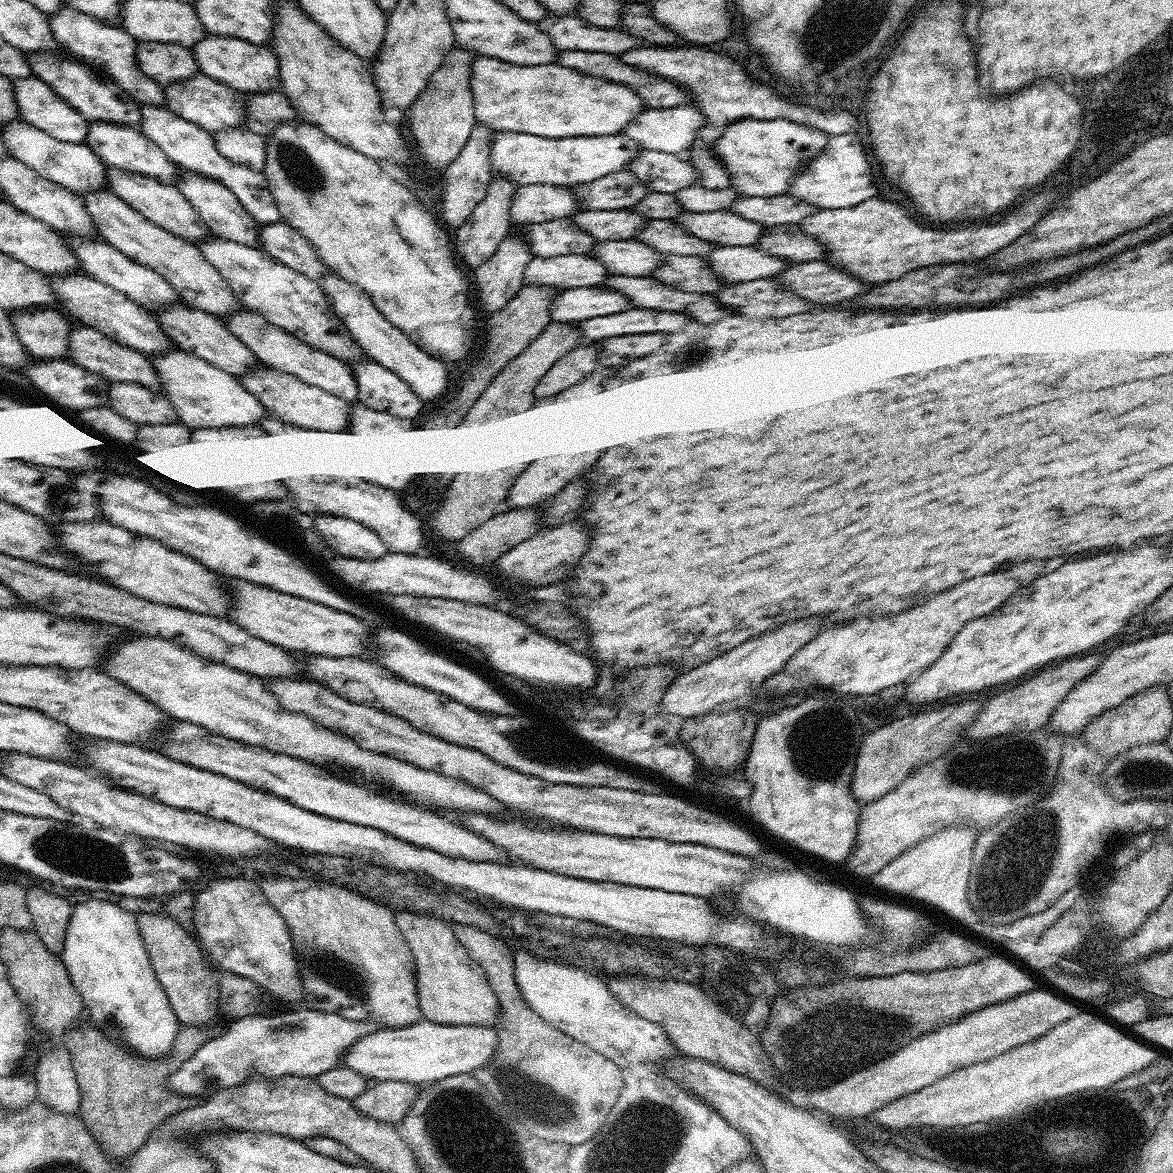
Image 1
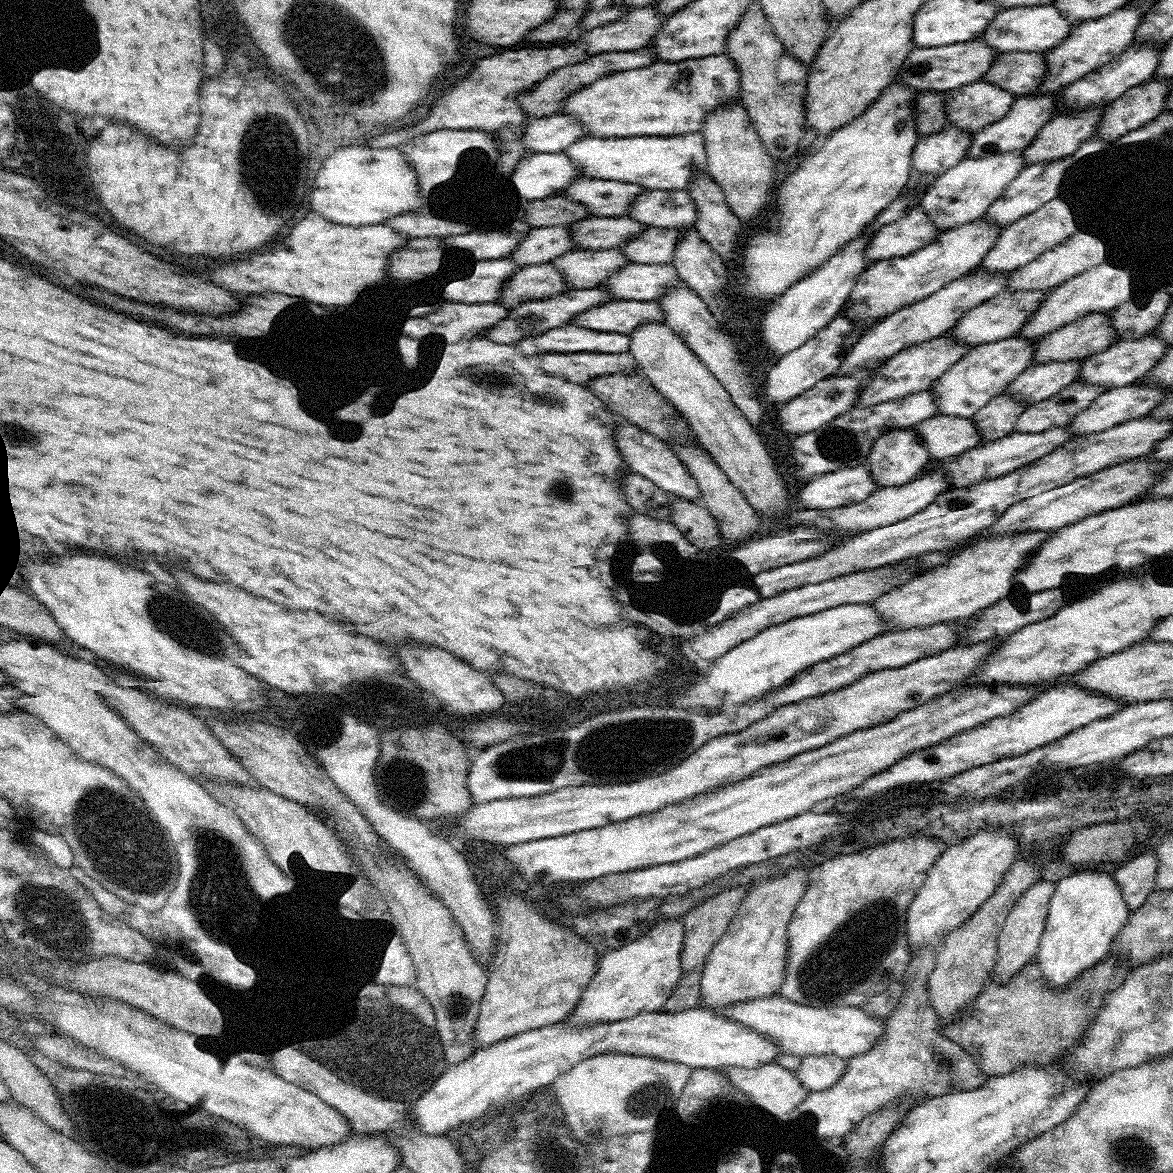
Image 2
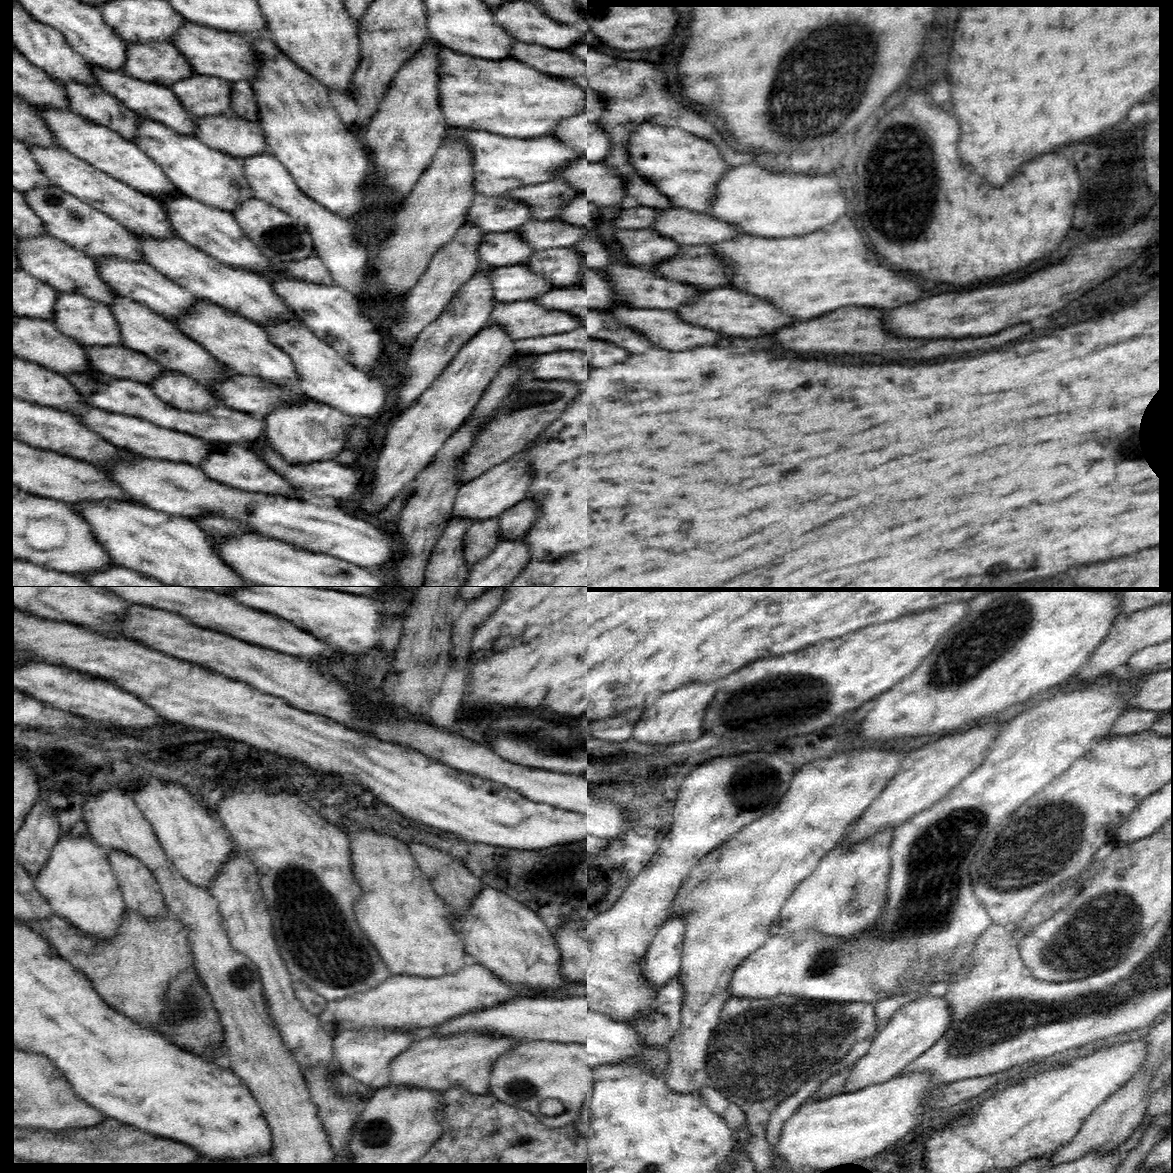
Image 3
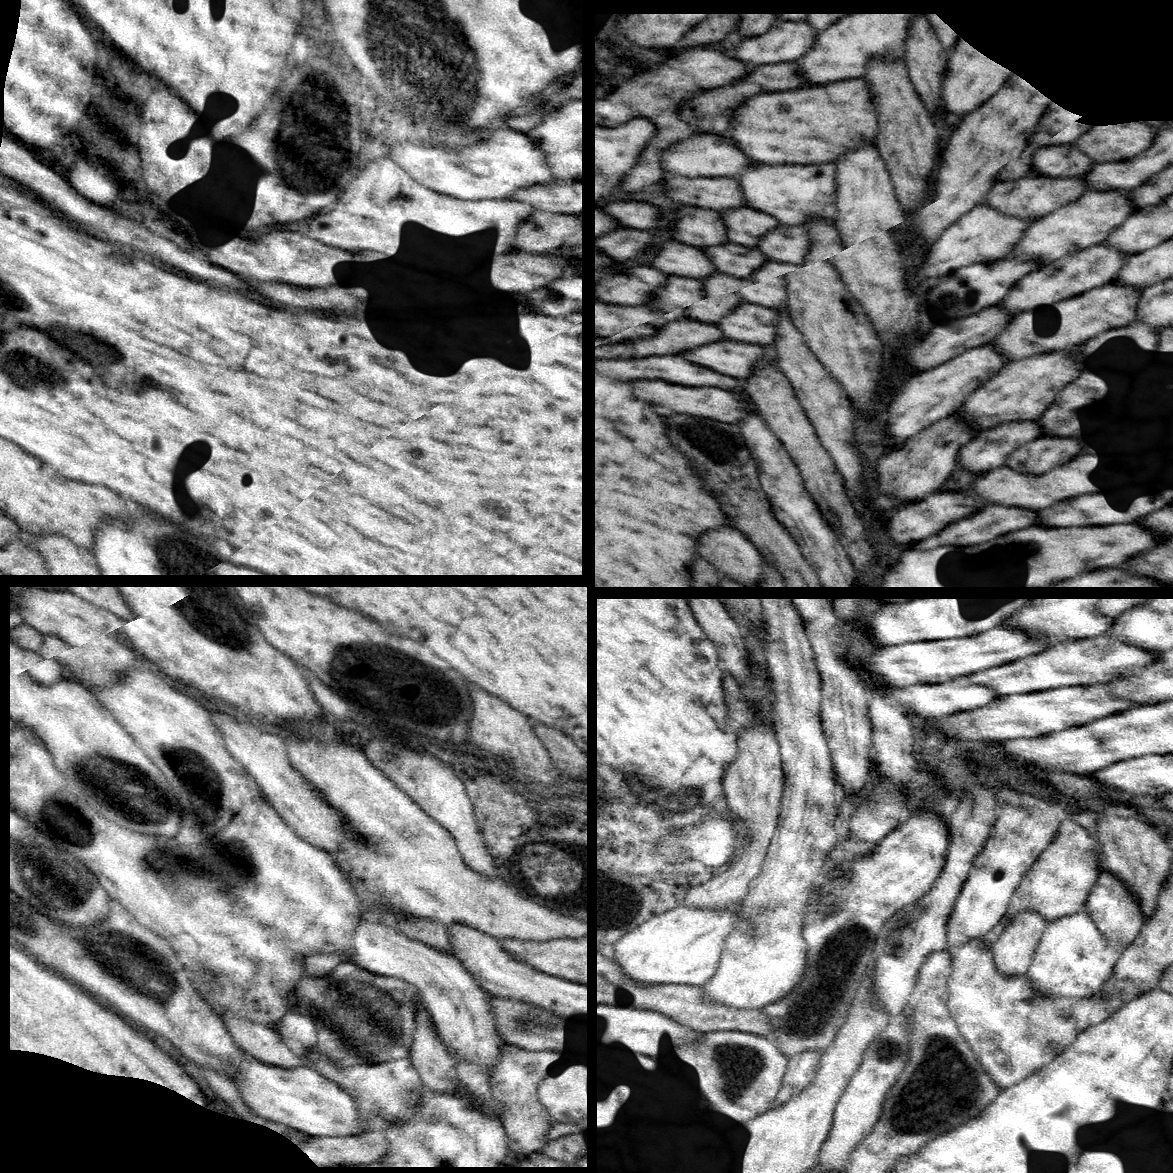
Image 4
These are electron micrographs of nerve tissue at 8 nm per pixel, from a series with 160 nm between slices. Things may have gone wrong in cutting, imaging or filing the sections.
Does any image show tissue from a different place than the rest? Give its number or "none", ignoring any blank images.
none

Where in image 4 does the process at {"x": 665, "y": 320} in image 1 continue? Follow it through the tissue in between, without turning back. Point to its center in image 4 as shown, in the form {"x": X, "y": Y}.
{"x": 677, "y": 371}

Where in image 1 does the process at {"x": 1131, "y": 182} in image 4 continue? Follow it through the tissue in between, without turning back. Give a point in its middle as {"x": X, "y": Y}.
{"x": 187, "y": 145}

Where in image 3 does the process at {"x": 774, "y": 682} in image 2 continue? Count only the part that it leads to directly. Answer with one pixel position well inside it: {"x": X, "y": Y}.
{"x": 341, "y": 619}

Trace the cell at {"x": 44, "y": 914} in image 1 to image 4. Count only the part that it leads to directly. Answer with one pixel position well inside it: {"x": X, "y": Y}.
{"x": 1109, "y": 905}

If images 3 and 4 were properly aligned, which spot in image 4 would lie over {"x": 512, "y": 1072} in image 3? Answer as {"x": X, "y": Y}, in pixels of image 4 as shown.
{"x": 608, "y": 1106}

